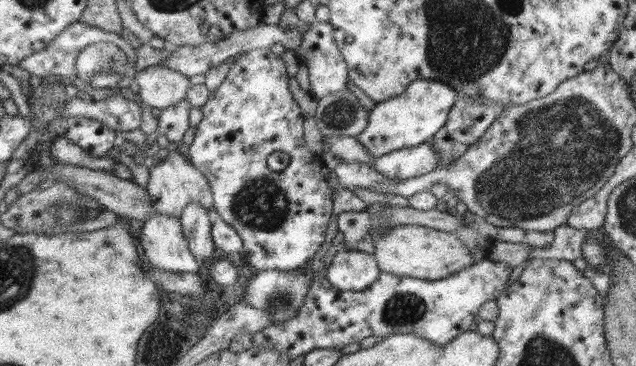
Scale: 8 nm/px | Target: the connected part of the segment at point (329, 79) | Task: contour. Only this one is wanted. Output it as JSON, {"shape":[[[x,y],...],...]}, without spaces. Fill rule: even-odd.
{"shape":[[[315,21],[303,34],[302,45],[297,49],[296,56],[309,72],[310,89],[312,97],[320,100],[328,94],[339,92],[348,88],[349,69],[344,55],[336,42],[334,26],[328,22]]]}

